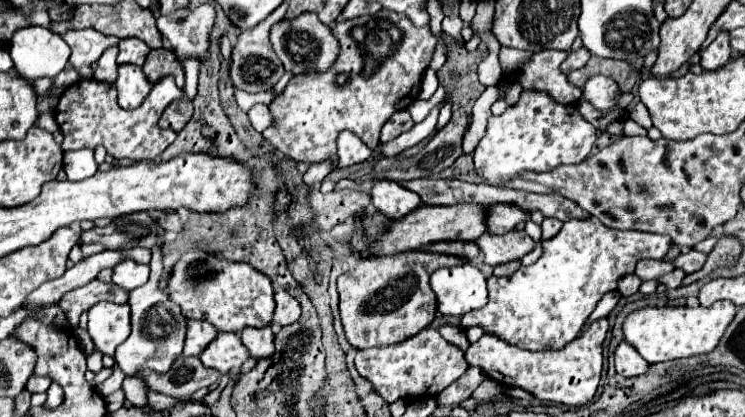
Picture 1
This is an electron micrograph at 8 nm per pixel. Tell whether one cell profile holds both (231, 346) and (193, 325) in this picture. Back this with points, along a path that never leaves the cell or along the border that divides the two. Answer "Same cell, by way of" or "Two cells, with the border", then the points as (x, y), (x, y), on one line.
Two cells, with the border (199, 357), (200, 354), (202, 354), (202, 352), (206, 350), (208, 344), (210, 344), (210, 342), (213, 342), (216, 339), (218, 332)

